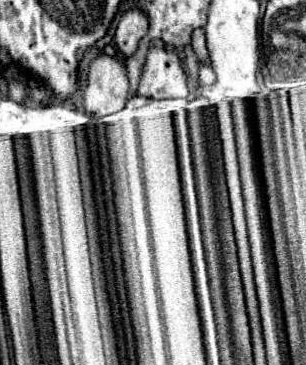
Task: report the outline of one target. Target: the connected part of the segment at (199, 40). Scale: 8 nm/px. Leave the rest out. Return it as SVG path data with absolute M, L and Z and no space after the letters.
M199 28L191 34L191 48L197 54L197 58L201 62L209 62L209 54L207 54L207 46L205 46L205 30Z

